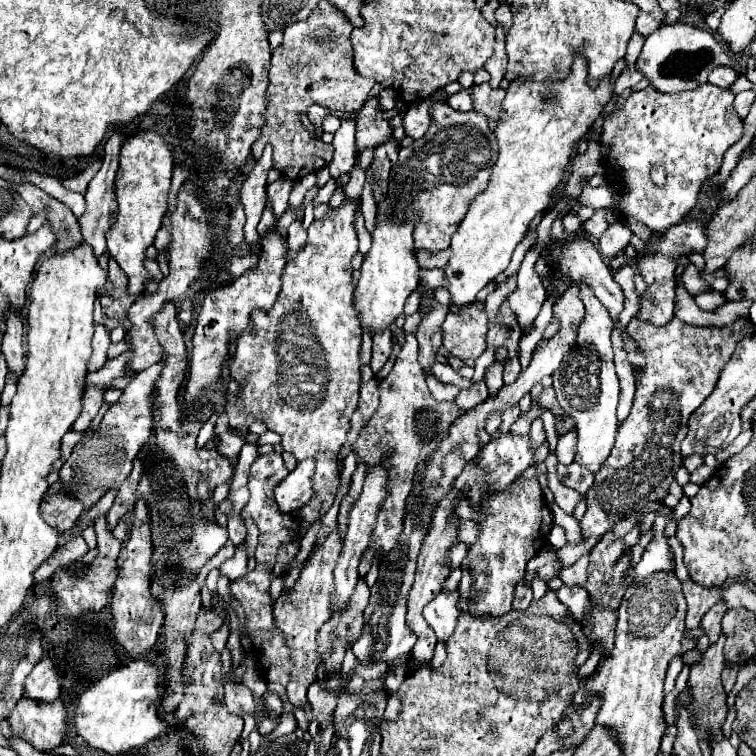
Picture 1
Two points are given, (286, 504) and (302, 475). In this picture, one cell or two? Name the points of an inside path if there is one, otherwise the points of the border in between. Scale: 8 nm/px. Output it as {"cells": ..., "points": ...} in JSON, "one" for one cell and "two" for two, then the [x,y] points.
{"cells":"one","points":[[293,490]]}

